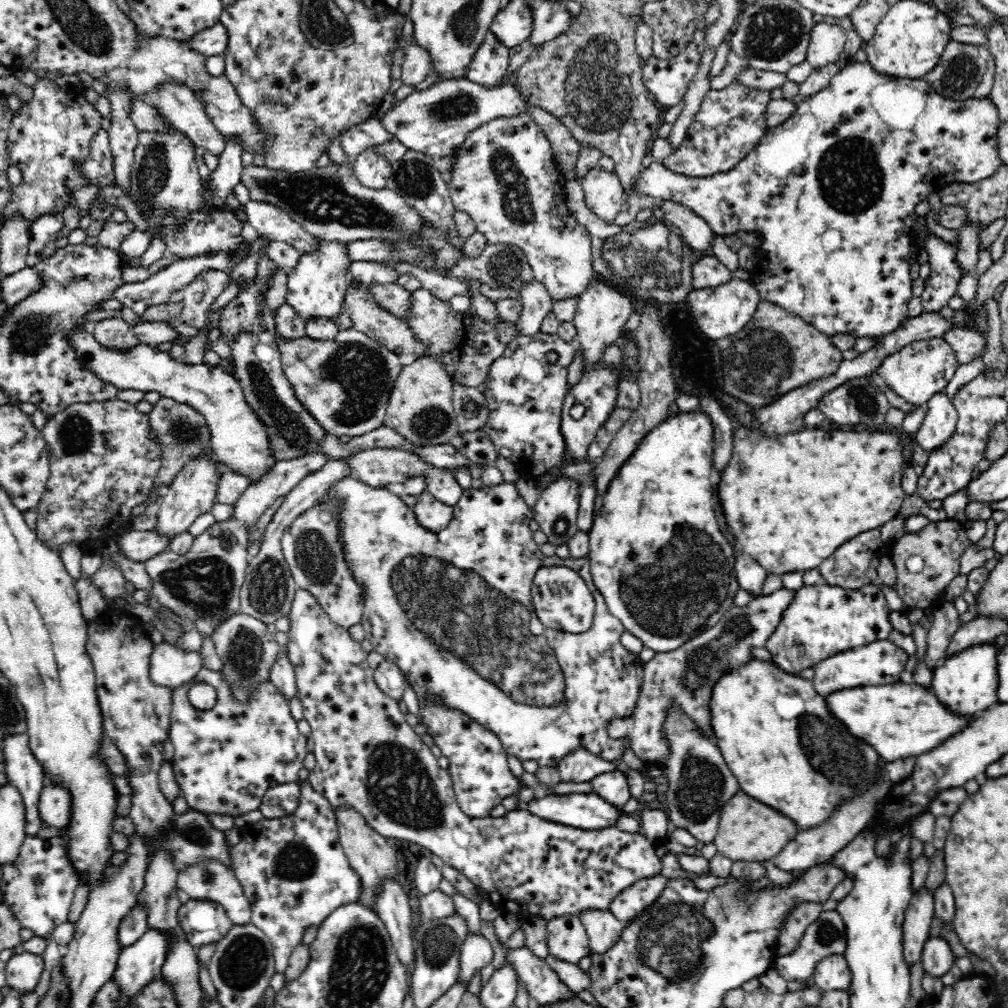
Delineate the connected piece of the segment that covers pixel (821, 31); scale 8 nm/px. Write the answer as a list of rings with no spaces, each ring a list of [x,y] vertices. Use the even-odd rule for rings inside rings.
[[[833,20],[814,22],[810,32],[810,42],[806,61],[813,69],[820,69],[840,62],[846,42],[846,33]]]

